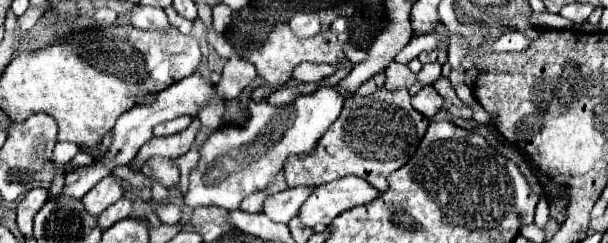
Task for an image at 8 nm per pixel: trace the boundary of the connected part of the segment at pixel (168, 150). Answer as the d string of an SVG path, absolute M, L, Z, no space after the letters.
M194 118L192 120L192 124L186 128L186 130L182 130L180 134L174 134L174 136L164 136L164 138L150 138L142 148L140 148L140 152L136 154L136 158L130 162L130 170L134 170L134 172L138 172L140 170L140 166L148 160L148 158L152 158L152 156L168 156L168 158L178 158L178 156L182 156L182 154L186 154L188 150L190 150L190 146L194 144L194 140L196 140L196 134L198 134L198 130L200 130L200 120L198 118Z

